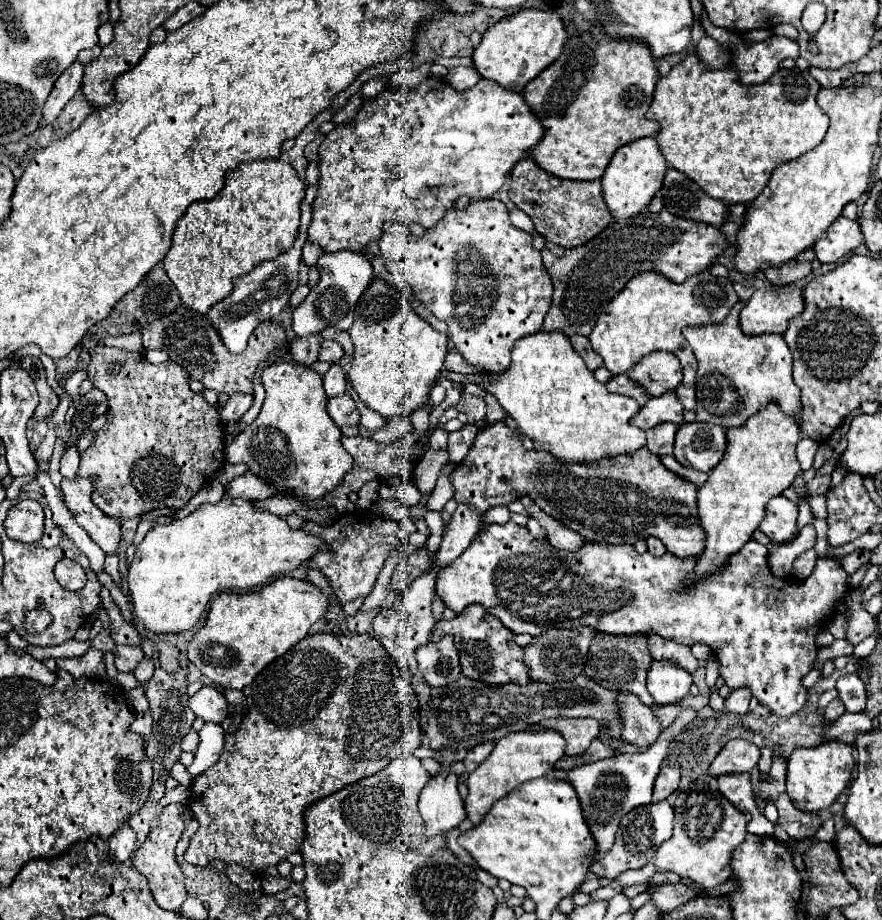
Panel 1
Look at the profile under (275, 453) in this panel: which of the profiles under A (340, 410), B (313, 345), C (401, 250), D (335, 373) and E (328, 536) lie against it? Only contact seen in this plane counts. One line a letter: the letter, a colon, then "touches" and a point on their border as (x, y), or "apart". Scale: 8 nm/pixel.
A: touches (330, 416)
B: touches (298, 362)
C: apart
D: touches (324, 388)
E: apart

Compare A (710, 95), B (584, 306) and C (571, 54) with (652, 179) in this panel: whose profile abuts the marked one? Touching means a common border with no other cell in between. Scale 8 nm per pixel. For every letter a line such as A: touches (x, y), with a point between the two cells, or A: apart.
A: touches (661, 152)
B: touches (629, 217)
C: touches (621, 146)

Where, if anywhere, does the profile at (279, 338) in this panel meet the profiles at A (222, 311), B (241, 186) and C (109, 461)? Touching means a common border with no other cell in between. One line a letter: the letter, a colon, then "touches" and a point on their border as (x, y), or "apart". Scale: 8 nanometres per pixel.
A: touches (222, 340)
B: touches (191, 309)
C: touches (181, 366)

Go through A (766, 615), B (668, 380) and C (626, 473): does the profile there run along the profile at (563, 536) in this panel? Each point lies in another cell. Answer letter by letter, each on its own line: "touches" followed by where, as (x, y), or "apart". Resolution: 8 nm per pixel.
A: touches (562, 548)
B: apart
C: touches (552, 516)

